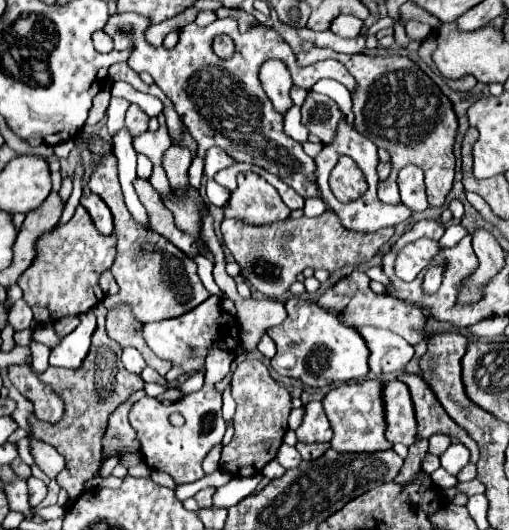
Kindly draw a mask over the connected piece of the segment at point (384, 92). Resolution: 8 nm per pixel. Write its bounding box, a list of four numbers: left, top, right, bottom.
[298,47,456,207]

